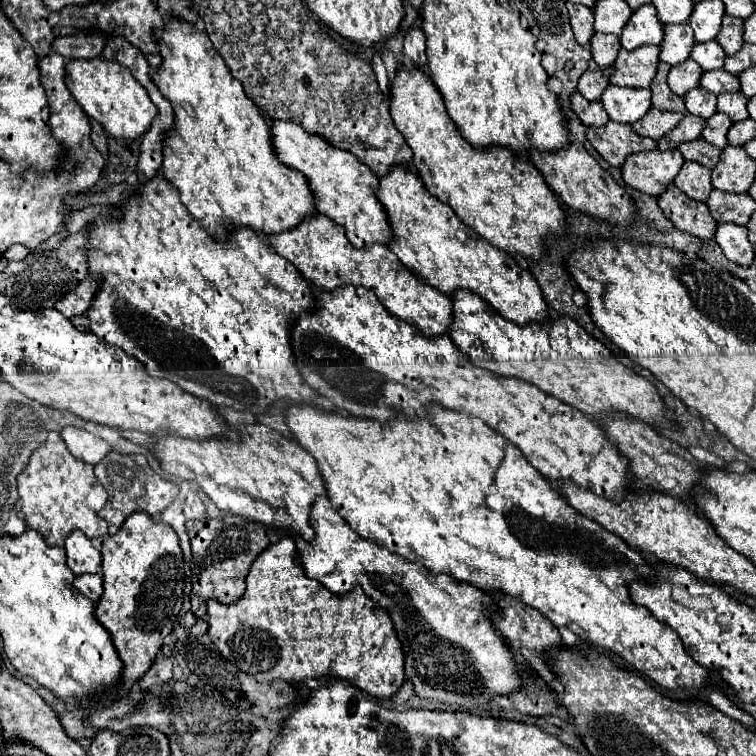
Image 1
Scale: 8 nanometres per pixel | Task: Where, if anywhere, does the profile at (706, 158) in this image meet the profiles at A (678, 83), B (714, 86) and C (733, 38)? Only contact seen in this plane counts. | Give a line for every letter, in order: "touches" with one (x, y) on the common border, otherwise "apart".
A: apart
B: apart
C: apart

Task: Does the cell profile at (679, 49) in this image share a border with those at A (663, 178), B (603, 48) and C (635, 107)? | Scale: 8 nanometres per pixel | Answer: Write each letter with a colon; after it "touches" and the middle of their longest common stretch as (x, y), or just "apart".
A: apart
B: apart
C: apart

